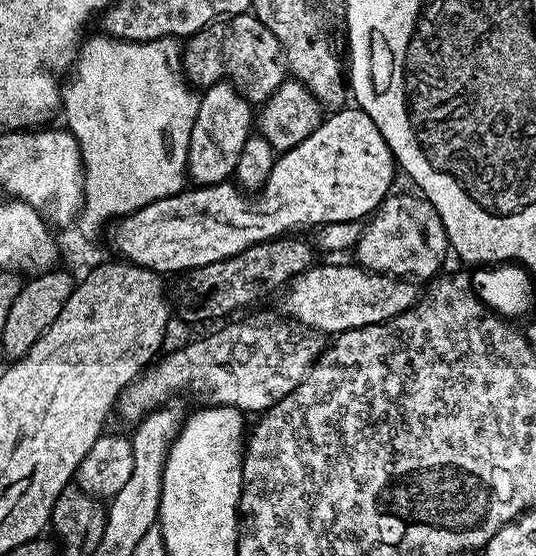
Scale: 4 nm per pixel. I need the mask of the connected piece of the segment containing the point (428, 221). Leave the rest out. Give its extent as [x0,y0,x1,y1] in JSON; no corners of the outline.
[354,193,450,280]

